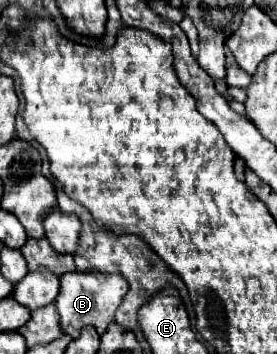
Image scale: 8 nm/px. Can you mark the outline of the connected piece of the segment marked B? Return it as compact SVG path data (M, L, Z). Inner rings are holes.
M68 272L60 276L60 294L56 308L60 312L60 328L64 334L78 338L84 326L94 326L98 334L104 334L108 324L114 322L114 312L128 292L128 282L120 274L96 274L96 272Z

